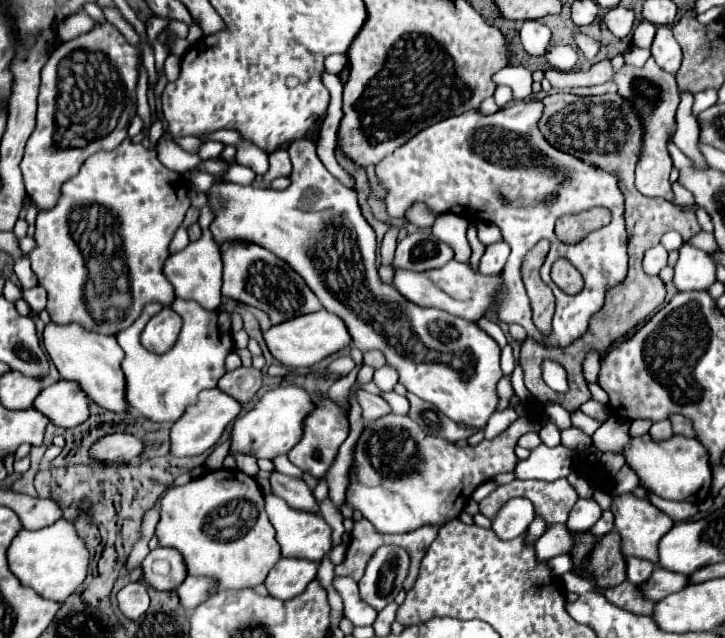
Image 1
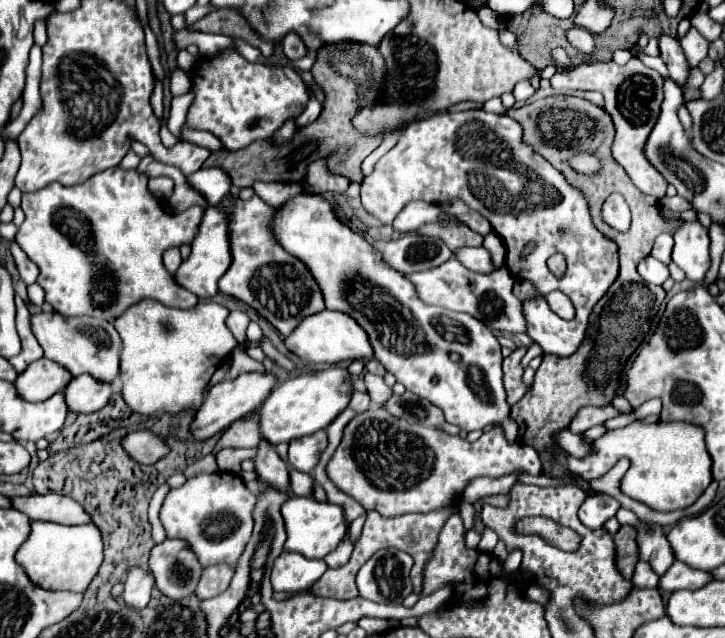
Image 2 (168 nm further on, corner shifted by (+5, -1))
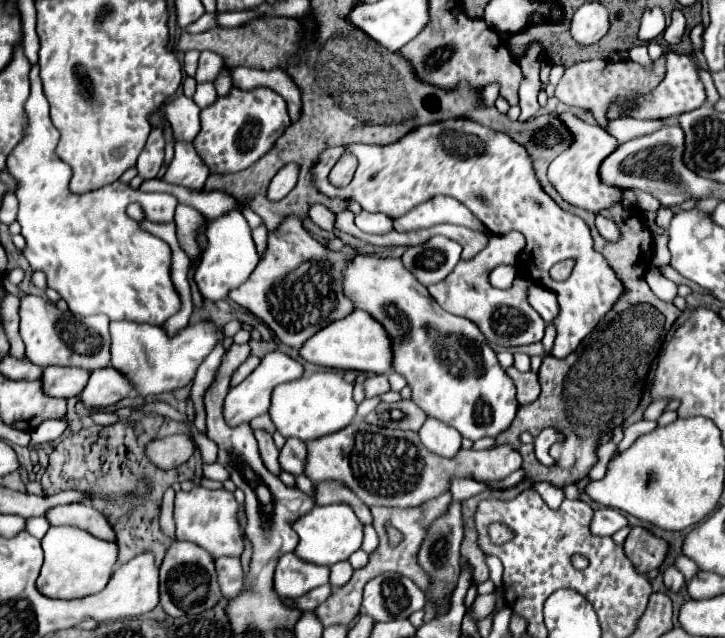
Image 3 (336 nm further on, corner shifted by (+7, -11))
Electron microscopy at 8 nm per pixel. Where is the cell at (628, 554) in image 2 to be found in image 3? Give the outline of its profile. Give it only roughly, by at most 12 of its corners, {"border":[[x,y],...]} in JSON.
{"border":[[639,526],[623,548],[637,572],[659,568],[667,542]]}

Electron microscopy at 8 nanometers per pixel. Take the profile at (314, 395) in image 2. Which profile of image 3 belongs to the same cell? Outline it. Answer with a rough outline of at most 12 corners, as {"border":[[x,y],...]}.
{"border":[[325,370],[277,386],[269,414],[283,438],[345,428],[353,384]]}

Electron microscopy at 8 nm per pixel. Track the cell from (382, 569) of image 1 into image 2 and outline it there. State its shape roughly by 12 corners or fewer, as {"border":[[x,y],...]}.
{"border":[[379,550],[357,574],[359,596],[401,604],[413,560]]}

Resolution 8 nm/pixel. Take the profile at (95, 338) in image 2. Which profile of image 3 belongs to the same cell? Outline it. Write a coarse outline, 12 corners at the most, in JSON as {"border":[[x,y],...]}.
{"border":[[23,296],[19,332],[33,364],[111,364],[109,318]]}

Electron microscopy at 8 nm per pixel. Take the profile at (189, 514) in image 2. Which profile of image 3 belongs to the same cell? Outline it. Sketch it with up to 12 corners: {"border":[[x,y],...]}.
{"border":[[233,492],[175,494],[177,540],[215,560],[241,556],[245,534]]}

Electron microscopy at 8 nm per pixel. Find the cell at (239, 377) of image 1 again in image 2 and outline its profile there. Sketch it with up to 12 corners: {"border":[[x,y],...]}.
{"border":[[241,346],[231,352],[229,378],[245,372],[263,372]]}

